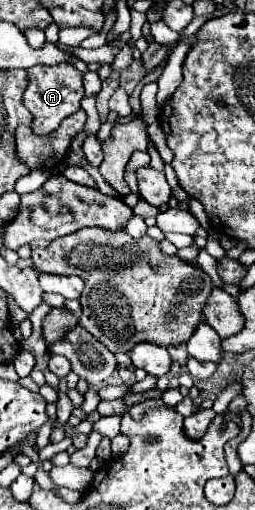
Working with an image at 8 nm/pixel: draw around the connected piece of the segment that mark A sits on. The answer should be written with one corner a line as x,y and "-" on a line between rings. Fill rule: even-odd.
60,63
56,67
34,65
28,69
28,87
24,91
24,105
34,117
32,131
36,135
50,135
52,131
56,131
62,119
80,109
82,97
84,97
84,87
82,83
78,83
78,71
70,70
68,63

